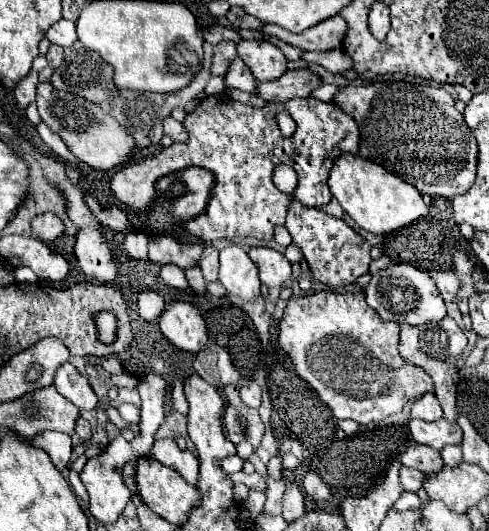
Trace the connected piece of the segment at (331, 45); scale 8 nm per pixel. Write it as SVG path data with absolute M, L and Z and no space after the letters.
M334 16L334 18L328 18L320 24L304 30L302 34L292 34L274 24L262 26L260 32L268 34L268 36L276 36L302 50L334 50L334 48L342 48L342 38L346 34L346 22L340 16Z

